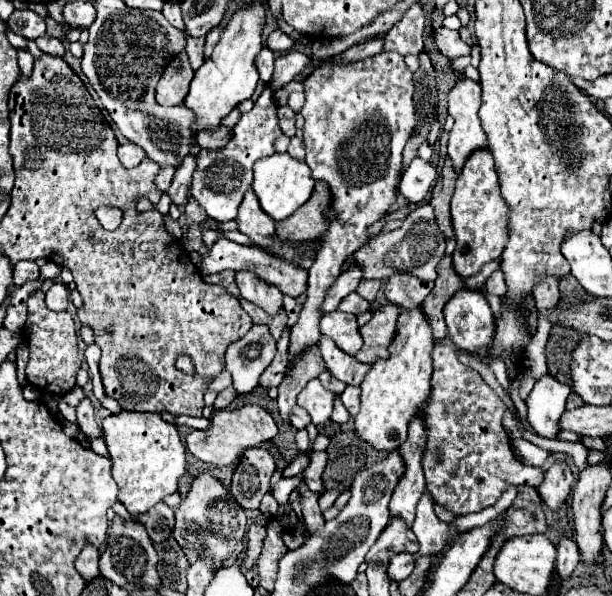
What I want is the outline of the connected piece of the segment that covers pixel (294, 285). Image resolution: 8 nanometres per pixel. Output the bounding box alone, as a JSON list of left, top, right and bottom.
[190,235,306,297]

